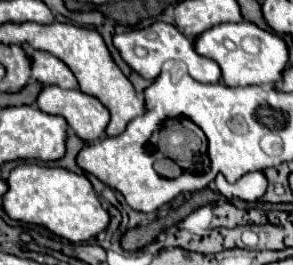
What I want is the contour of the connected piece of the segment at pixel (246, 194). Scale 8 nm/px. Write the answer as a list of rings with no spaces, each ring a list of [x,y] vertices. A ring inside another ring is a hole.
[[[248,172],[238,182],[230,184],[222,174],[218,174],[216,186],[218,186],[220,194],[226,196],[228,200],[240,198],[244,202],[256,202],[266,192],[266,176],[264,176],[264,172]]]

